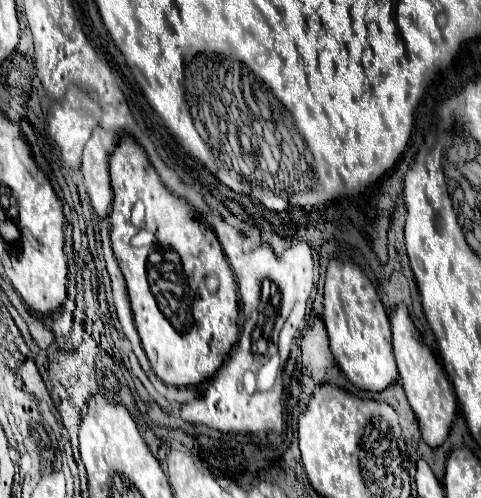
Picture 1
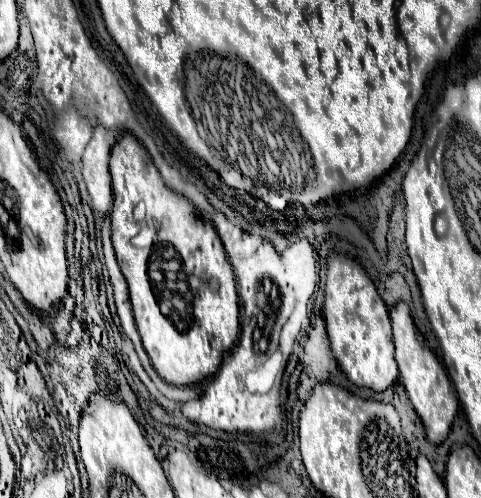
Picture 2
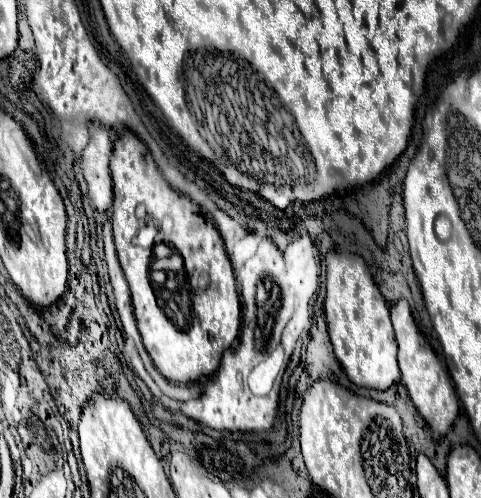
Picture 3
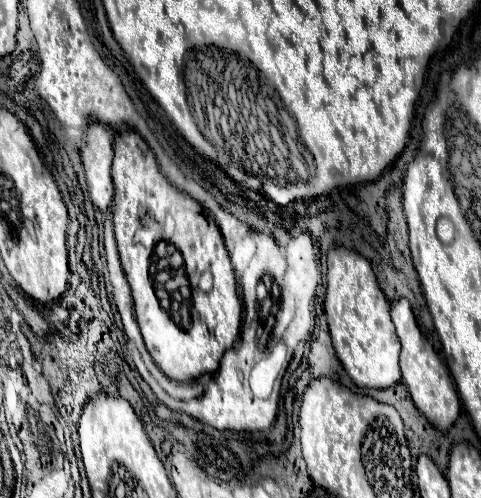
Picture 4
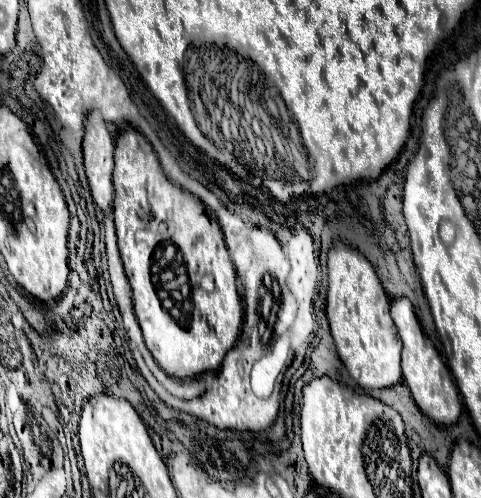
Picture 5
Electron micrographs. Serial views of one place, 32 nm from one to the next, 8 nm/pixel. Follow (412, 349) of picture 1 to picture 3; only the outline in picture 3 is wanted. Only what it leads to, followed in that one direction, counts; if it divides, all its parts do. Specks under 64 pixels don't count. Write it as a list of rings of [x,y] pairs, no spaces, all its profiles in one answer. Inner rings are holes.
[[[402,298],[396,304],[392,304],[390,310],[392,310],[392,324],[394,324],[398,348],[400,348],[398,350],[398,364],[402,370],[402,384],[408,388],[408,394],[410,394],[416,410],[420,412],[420,416],[432,428],[434,438],[440,438],[450,430],[450,426],[454,424],[458,410],[460,410],[460,402],[458,402],[456,390],[452,386],[452,378],[448,376],[446,366],[438,360],[434,350],[430,346],[420,344],[420,332],[418,332],[414,318],[412,318],[408,302]]]

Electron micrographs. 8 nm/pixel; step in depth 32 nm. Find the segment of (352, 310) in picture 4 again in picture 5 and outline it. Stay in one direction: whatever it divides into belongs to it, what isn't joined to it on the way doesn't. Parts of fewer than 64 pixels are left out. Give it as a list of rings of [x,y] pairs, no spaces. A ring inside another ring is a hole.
[[[344,242],[334,244],[334,248],[330,248],[328,252],[326,316],[330,322],[338,356],[348,368],[350,376],[362,388],[388,388],[402,382],[402,340],[390,318],[390,298],[384,292],[366,256]]]

